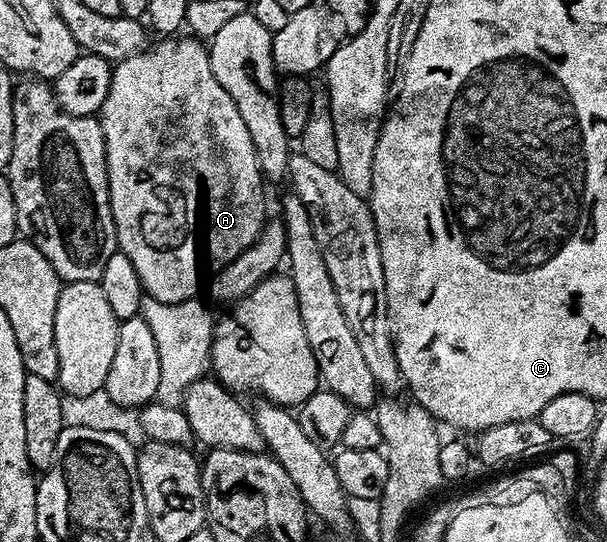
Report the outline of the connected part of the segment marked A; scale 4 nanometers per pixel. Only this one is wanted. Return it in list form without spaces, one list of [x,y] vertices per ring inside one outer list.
[[[164,38],[161,44],[148,46],[142,52],[134,53],[125,60],[115,61],[110,78],[110,90],[106,94],[106,102],[101,106],[98,119],[102,126],[102,134],[106,142],[106,170],[108,171],[108,197],[110,210],[116,227],[116,242],[119,251],[134,262],[134,270],[138,270],[140,285],[151,299],[163,304],[177,304],[183,300],[191,300],[197,295],[200,283],[204,280],[204,272],[215,274],[224,268],[238,254],[260,237],[266,223],[264,216],[264,184],[265,177],[260,170],[260,163],[254,150],[254,138],[250,138],[250,130],[246,130],[246,122],[242,122],[242,114],[238,114],[238,106],[234,98],[218,82],[212,69],[212,57],[209,49],[204,48],[199,39],[176,40],[180,38]]]

